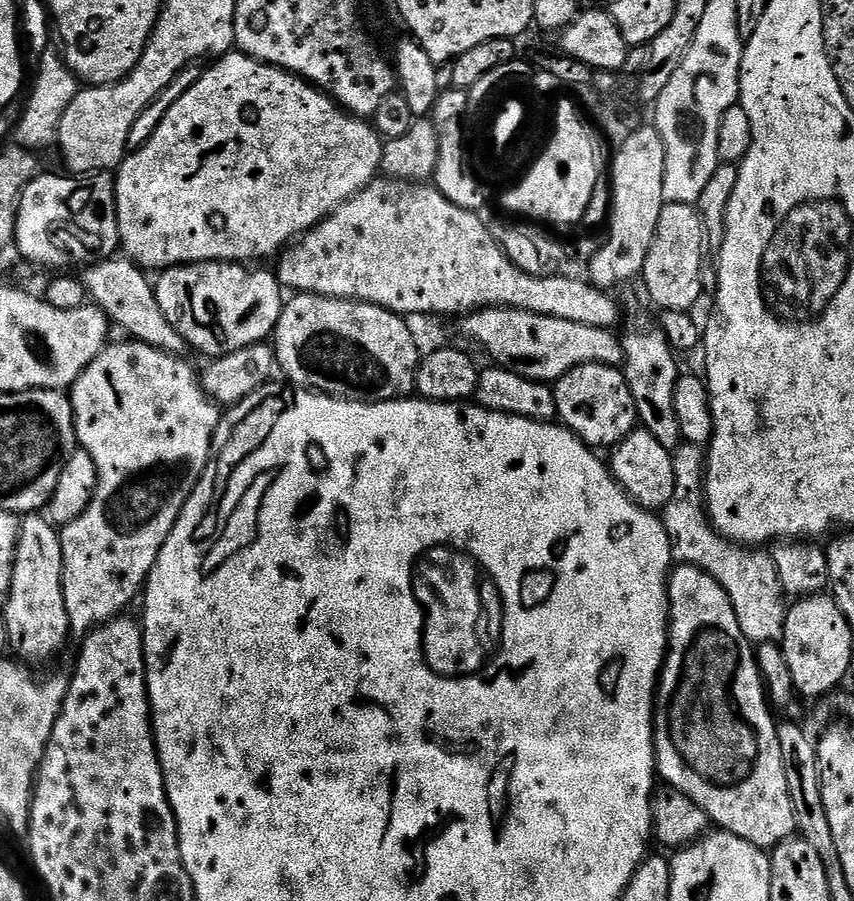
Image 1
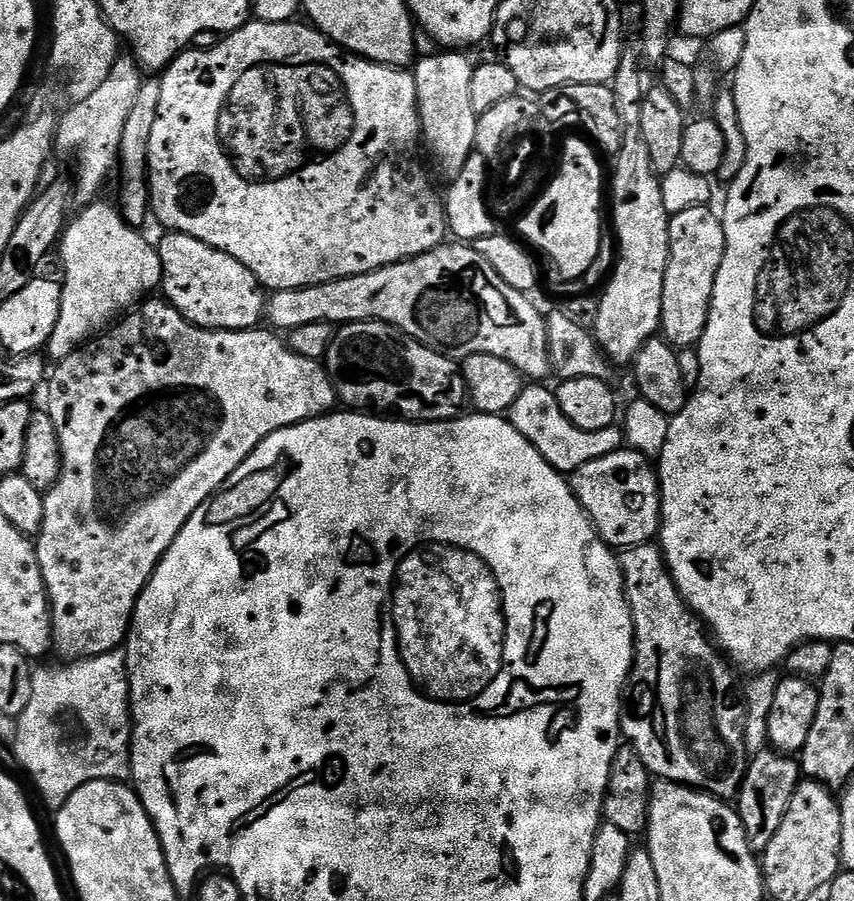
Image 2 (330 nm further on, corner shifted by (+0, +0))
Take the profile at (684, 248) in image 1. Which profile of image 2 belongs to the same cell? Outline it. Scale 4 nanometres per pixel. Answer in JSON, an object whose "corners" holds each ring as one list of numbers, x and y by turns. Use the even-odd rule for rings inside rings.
{"corners":[[711,207,691,208,675,213,668,221,670,250,666,278,662,290,662,318,660,327,663,339,673,348,696,348,706,330,714,282,722,266,726,250,724,221,712,213]]}

